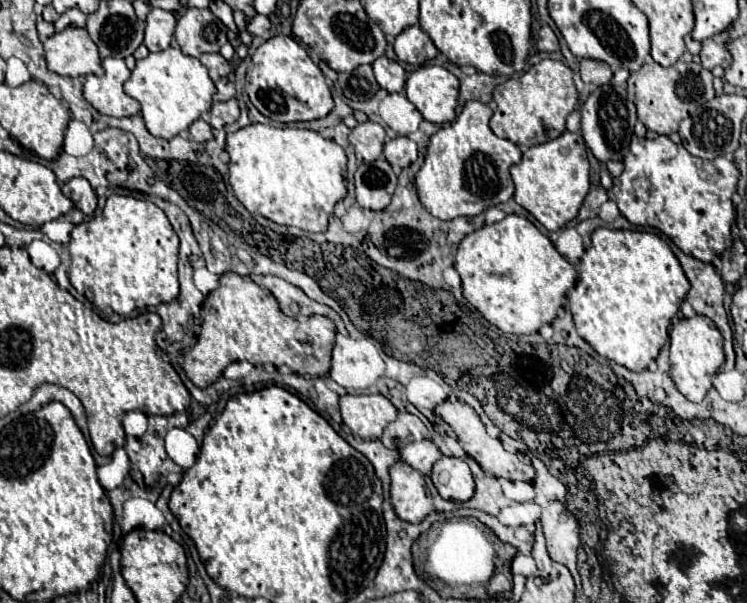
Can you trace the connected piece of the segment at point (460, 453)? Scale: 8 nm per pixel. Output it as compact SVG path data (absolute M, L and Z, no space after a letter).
M445 400L435 408L435 414L443 420L439 425L435 424L436 430L445 431L449 434L446 443L453 456L462 457L464 460L471 456L491 476L503 476L507 480L525 480L525 482L531 482L535 478L535 468L527 460L521 460L519 454L507 452L499 438L491 438L483 426L483 422L479 420L477 412L469 404Z

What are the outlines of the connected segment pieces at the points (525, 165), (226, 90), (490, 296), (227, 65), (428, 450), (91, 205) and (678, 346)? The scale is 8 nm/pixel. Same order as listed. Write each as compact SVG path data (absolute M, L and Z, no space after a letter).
M563 132L559 138L523 150L521 164L511 166L515 182L515 202L523 206L547 230L559 230L573 220L589 192L589 162L583 138Z
M221 78L215 83L217 92L213 96L214 102L227 101L235 96L235 85L228 78Z
M509 214L501 222L467 234L457 248L455 270L463 280L463 296L481 312L489 324L497 326L505 334L533 334L543 324L551 324L564 303L565 294L575 286L578 278L575 268L555 250L553 242L541 234L533 222L517 214Z
M201 54L199 60L207 66L209 76L211 76L213 80L217 80L217 78L221 78L221 76L229 76L229 74L233 72L231 62L227 62L221 54Z
M421 440L415 444L407 444L407 448L403 448L401 452L401 458L421 474L429 474L433 464L441 458L441 450L431 440Z
M71 178L69 182L65 182L61 186L61 190L63 190L63 194L67 198L73 200L75 208L79 208L81 212L85 212L89 216L95 212L95 208L97 208L97 194L91 188L87 178Z
M707 316L681 318L669 333L670 338L670 377L677 390L691 402L701 402L711 388L711 376L725 362L723 336Z

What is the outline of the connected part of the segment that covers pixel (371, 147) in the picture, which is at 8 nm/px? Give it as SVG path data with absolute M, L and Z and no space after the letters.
M375 122L357 124L349 134L349 142L353 144L359 162L377 160L383 152L384 140L385 130Z

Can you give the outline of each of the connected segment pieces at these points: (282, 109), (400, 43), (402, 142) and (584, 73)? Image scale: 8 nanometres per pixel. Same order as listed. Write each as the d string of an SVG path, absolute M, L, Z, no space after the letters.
M281 34L263 42L251 56L245 90L253 106L263 116L277 122L325 118L335 106L331 90L325 84L325 76L319 66L309 58L307 50L295 38Z
M419 24L405 28L397 40L395 40L395 54L399 60L415 64L415 66L423 66L427 62L431 62L439 50L433 44L433 40L427 36L427 32L421 30Z
M393 138L385 142L385 158L391 166L405 168L417 160L417 144L409 138Z
M583 58L583 60L581 60L581 78L583 78L583 82L585 82L585 84L603 86L603 84L611 82L613 72L611 72L609 64L603 64L601 60Z

